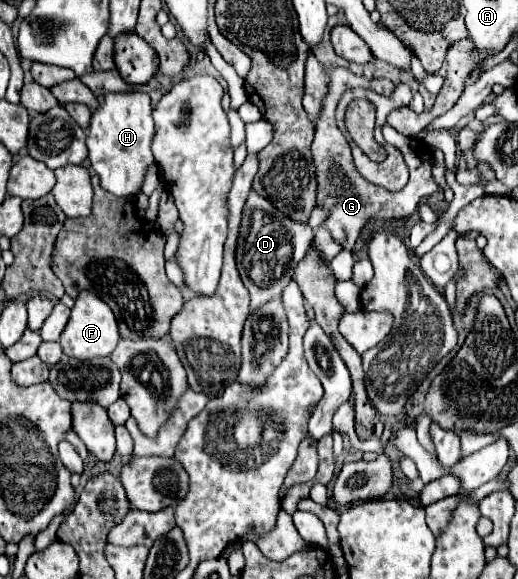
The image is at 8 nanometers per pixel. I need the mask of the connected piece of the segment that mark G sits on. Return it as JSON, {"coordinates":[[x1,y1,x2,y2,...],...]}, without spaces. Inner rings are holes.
{"coordinates":[[323,65,327,77,329,77,329,89,327,89,327,97,323,99,323,109,317,117,317,125,315,125,315,139,311,145,311,153,313,153,313,163,315,163,315,173,317,173,317,205,327,209,329,215,323,221,323,227,329,229,331,237,343,247,343,249,353,249,353,243,357,241,361,229,373,221,373,219,401,219,401,217,409,217,415,213,419,201,423,197,429,197,433,193,437,193,441,189,441,185,433,179,431,173,431,153,421,145,419,139,415,137,403,137,399,135,393,127,385,124,382,127,384,139,392,145,397,145,403,155,405,161,409,165,409,183,405,189,401,191,387,191,383,187,377,187,373,183,369,183,365,177,359,175,359,171,355,169,355,161,351,155,351,147,347,143,347,139,343,137,343,133,337,129,335,125,335,107,339,103,339,97,343,91,353,89,353,87,365,87,376,93,391,93,395,89,395,85,389,79,373,78,367,79,363,75,355,75,353,71,345,69,345,67,327,67]]}

